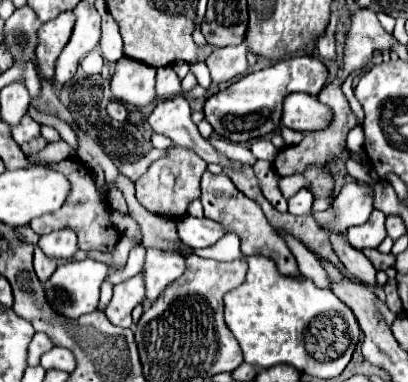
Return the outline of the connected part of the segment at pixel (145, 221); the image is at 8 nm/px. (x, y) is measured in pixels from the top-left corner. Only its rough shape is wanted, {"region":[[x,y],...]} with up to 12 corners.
{"region":[[120,174],[128,214],[140,224],[146,248],[182,256],[192,249],[178,237],[174,220],[158,218],[134,198],[134,182]]}

